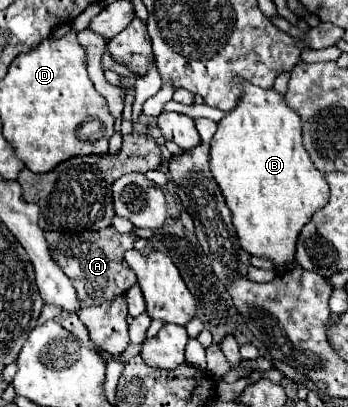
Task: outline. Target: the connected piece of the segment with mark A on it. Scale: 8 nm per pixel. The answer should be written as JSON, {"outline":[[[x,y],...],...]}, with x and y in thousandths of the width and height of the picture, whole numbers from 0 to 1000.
{"outline":[[[307,555],[284,570],[239,570],[233,580],[210,580],[210,585],[193,585],[164,570],[129,570],[129,590],[141,600],[147,634],[210,693],[210,708],[221,717],[221,737],[233,752],[319,742],[336,727],[353,727],[394,693],[388,673],[348,654],[353,624],[371,609],[382,609],[382,595],[394,590],[394,580],[376,570],[348,575],[325,565],[325,555]]]}

